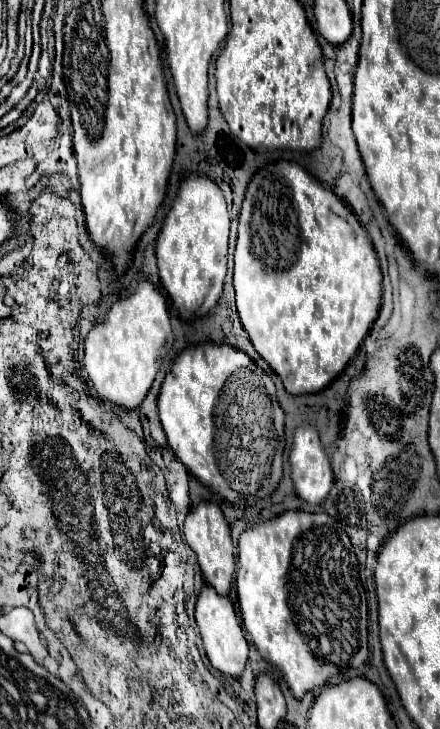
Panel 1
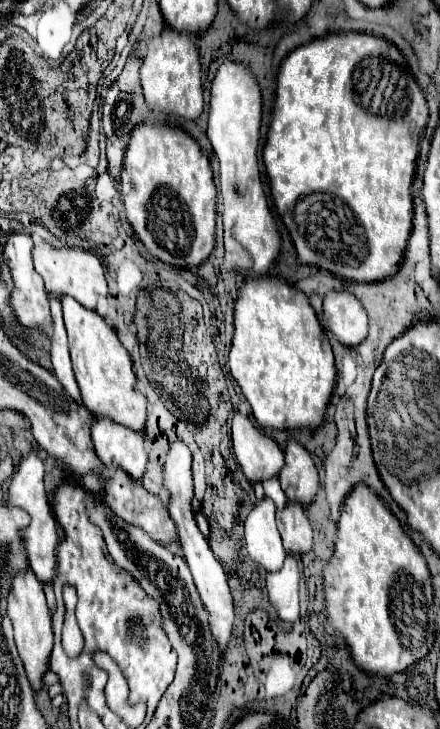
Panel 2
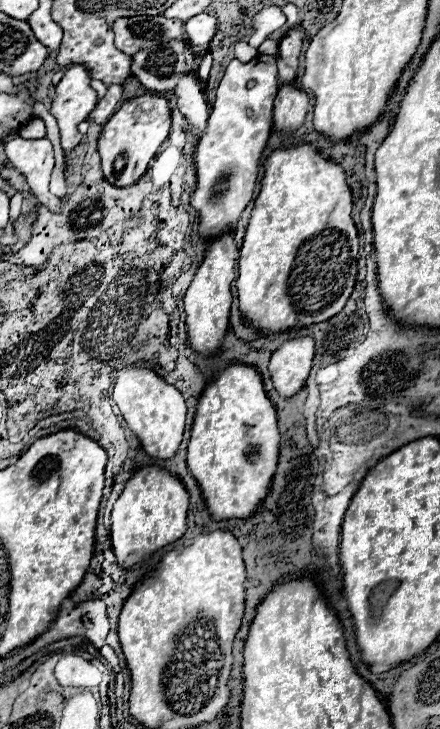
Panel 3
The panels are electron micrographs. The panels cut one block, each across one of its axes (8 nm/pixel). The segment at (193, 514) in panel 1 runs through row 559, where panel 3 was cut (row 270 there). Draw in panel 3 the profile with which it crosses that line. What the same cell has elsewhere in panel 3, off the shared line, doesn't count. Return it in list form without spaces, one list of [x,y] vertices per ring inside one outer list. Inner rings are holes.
[[[222,232],[220,236],[210,240],[210,246],[204,254],[204,260],[184,296],[186,310],[186,326],[188,326],[188,344],[206,356],[216,354],[224,340],[224,332],[228,328],[228,312],[232,304],[230,284],[234,280],[234,266],[238,258],[238,246],[234,242],[234,232]]]

